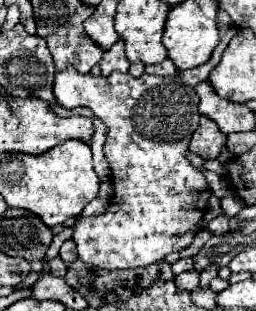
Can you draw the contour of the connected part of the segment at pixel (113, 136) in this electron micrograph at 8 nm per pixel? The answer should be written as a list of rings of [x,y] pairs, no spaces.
[[[71,65],[55,71],[53,95],[65,109],[89,107],[109,129],[105,141],[105,157],[113,171],[115,195],[105,213],[93,217],[77,217],[73,241],[77,243],[79,259],[99,269],[133,269],[161,261],[167,253],[185,249],[194,236],[203,229],[203,215],[211,189],[205,177],[187,161],[185,151],[193,131],[199,125],[197,93],[191,85],[179,81],[177,75],[141,75],[131,77],[129,73],[111,73],[109,77],[95,77],[91,73],[77,73]]]

